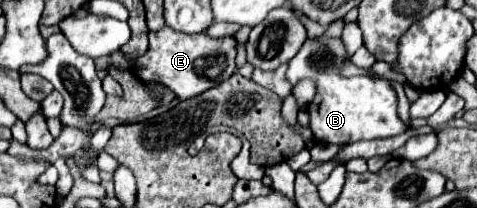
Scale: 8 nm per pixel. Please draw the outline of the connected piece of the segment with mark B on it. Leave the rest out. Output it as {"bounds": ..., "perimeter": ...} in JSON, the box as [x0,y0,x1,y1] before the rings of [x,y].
{"bounds":[287,34,407,142],"perimeter":[[[321,34],[317,38],[307,38],[301,50],[291,58],[287,68],[287,80],[297,84],[297,80],[313,78],[317,84],[315,100],[307,106],[309,128],[319,142],[357,142],[357,140],[375,140],[403,134],[407,130],[405,122],[397,114],[397,96],[391,84],[385,80],[371,80],[361,76],[345,78],[341,74],[343,54],[331,58],[331,46],[343,44],[341,38],[329,38]]]}

